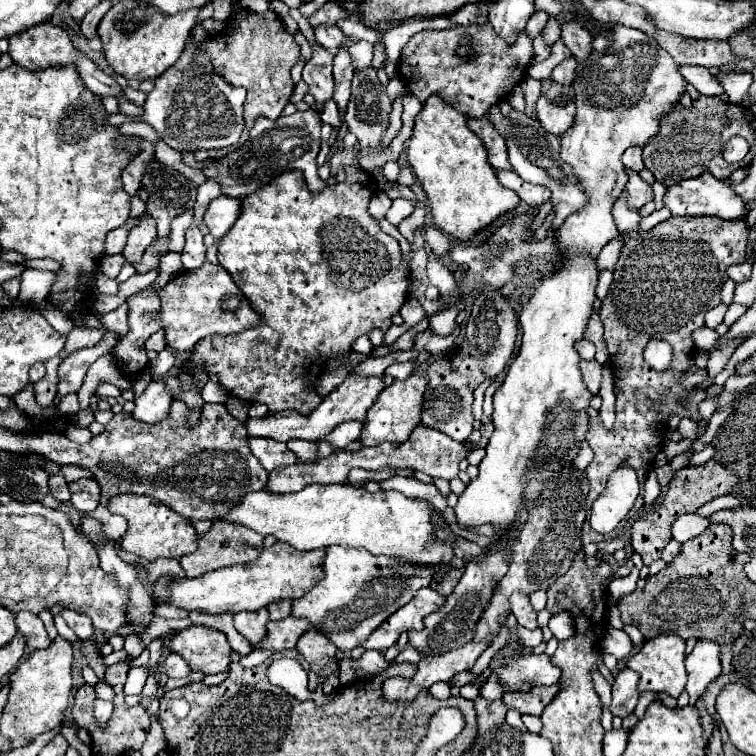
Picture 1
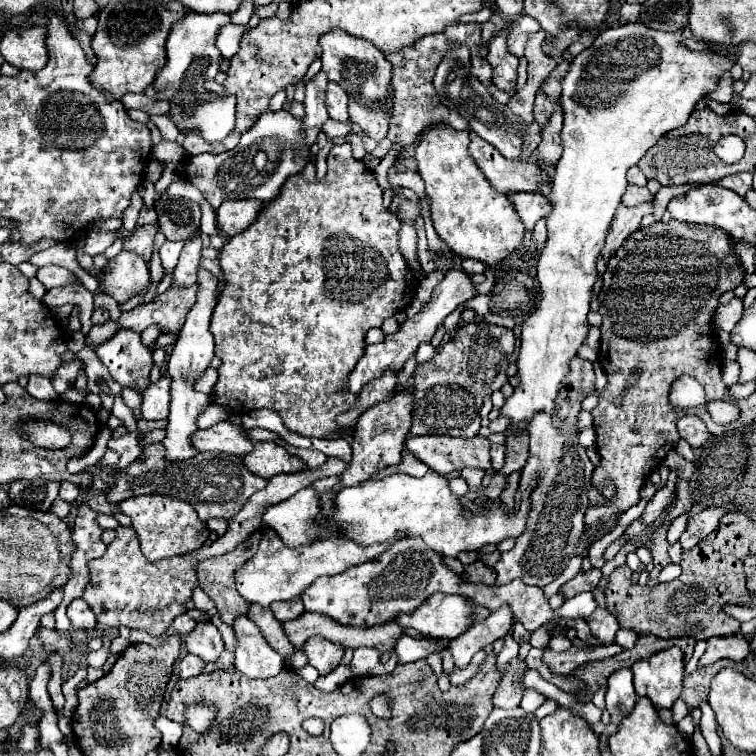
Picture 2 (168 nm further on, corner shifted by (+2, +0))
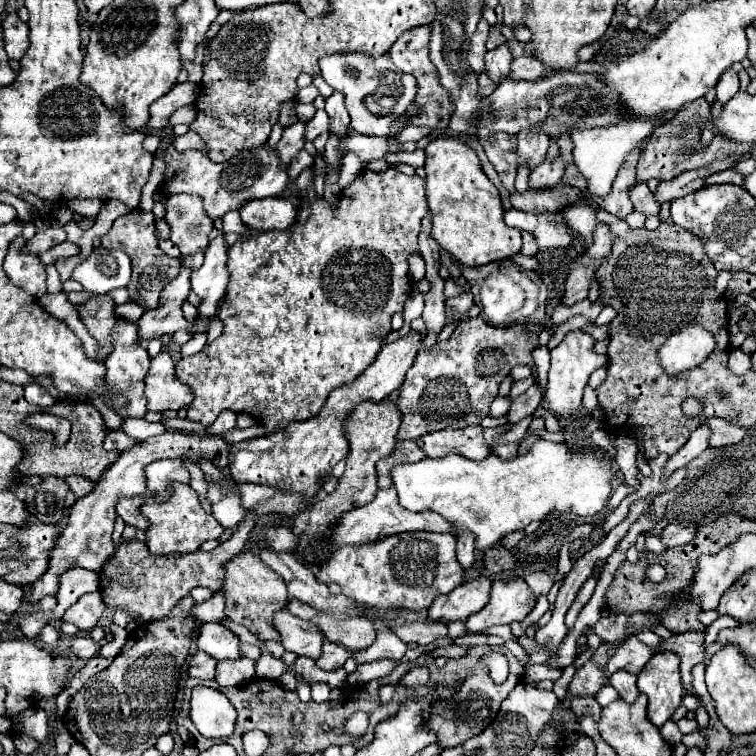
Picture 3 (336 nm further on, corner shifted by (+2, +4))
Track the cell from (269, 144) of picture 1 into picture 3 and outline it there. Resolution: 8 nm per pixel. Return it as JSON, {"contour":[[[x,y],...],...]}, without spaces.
{"contour":[[[174,145],[164,147],[162,161],[166,165],[164,181],[160,185],[160,193],[178,195],[178,193],[194,193],[202,197],[204,209],[212,219],[224,217],[224,213],[242,207],[254,199],[266,199],[280,195],[288,185],[288,173],[278,163],[276,149],[268,149],[266,145],[242,151],[234,159],[226,163],[214,163],[200,151],[178,151]]]}

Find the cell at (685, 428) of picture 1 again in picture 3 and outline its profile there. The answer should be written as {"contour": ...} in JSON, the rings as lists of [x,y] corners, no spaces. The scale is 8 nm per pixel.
{"contour":[[[716,417],[706,421],[706,425],[710,425],[712,429],[710,447],[726,447],[732,443],[740,443],[748,433],[744,427],[738,427],[726,419],[716,419]]]}

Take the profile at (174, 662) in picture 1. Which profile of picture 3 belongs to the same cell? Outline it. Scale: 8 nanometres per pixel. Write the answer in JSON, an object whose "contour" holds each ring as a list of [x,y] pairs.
{"contour":[[[198,651],[192,661],[190,661],[190,677],[198,677],[198,679],[212,679],[212,671],[216,671],[218,661],[214,657],[210,657],[204,651]]]}

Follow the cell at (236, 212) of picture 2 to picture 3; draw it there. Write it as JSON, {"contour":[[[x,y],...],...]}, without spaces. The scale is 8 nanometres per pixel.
{"contour":[[[256,199],[254,203],[246,203],[240,207],[242,221],[254,231],[286,231],[294,225],[298,209],[288,199]]]}

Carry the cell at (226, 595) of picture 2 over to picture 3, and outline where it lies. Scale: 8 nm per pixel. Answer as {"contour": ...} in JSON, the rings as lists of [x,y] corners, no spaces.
{"contour":[[[248,551],[248,553],[236,555],[226,565],[226,579],[224,579],[222,591],[226,595],[226,615],[234,623],[248,627],[260,639],[280,641],[280,633],[274,627],[274,613],[278,609],[284,609],[288,603],[286,583],[280,579],[280,575],[270,571],[270,567],[266,567],[256,553]]]}

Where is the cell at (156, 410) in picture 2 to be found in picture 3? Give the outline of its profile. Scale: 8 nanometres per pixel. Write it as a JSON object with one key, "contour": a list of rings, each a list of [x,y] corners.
{"contour":[[[166,351],[152,359],[146,377],[146,397],[148,397],[148,411],[156,413],[178,411],[190,405],[194,399],[192,387],[176,377],[174,361]]]}

